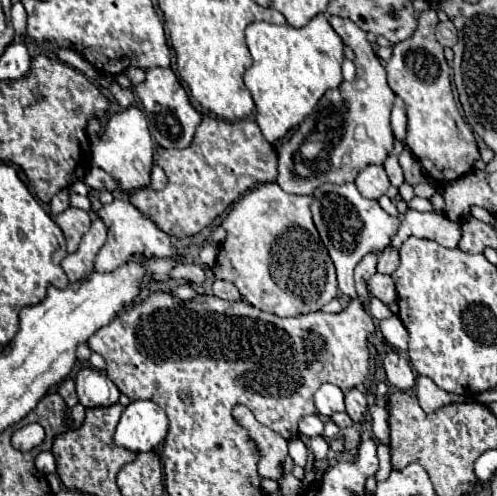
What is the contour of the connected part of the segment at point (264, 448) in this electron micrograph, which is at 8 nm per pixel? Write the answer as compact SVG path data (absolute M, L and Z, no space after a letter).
M239 404L233 408L233 418L249 430L249 434L253 436L253 440L259 444L263 458L259 462L259 474L263 478L275 478L279 480L283 476L283 468L285 468L285 460L289 456L287 452L287 440L273 432L271 428L263 426L261 422L255 420L253 412L247 410L247 406Z

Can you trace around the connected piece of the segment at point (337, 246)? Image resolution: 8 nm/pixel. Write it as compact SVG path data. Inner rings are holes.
M323 184L313 194L311 204L313 222L317 232L329 250L329 256L337 268L337 282L339 290L353 298L353 270L363 260L363 256L383 250L389 246L391 238L399 230L399 218L389 216L377 200L367 200L359 194L355 184Z

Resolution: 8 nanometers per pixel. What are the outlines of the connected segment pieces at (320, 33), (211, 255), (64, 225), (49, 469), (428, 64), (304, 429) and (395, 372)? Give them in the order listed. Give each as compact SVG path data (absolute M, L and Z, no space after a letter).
M317 14L303 28L293 28L289 24L277 26L253 22L247 26L245 38L253 56L253 64L245 72L243 80L255 100L255 120L267 142L275 144L293 126L303 122L307 114L311 114L311 110L327 90L341 86L345 46L323 14Z
M205 244L199 252L199 258L205 266L213 266L215 258L217 258L217 244Z
M67 208L59 216L55 216L55 222L65 234L69 252L75 252L79 248L83 234L87 234L87 230L91 228L89 214L85 210L79 210L79 208Z
M41 452L35 458L35 466L43 474L53 474L55 472L55 458L53 458L53 454L51 452Z
M433 8L421 12L415 34L393 46L393 56L385 70L391 90L403 98L407 108L407 146L419 158L429 178L443 186L471 172L481 156L477 150L475 134L461 116L451 90L451 68L433 30L437 22L437 12Z
M309 414L309 416L303 416L299 420L299 432L307 438L311 436L317 436L317 434L323 434L323 422L319 420L317 414Z
M387 352L387 356L383 358L383 368L387 372L387 380L401 388L401 390L409 390L413 388L415 384L415 374L413 374L413 368L409 364L409 360L401 354L401 352Z

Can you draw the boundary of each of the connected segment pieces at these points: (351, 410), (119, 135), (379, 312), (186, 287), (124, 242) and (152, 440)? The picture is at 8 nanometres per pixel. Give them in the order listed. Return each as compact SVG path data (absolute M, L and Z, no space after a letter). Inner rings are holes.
M351 388L345 394L345 406L347 406L347 414L353 418L353 422L361 422L367 412L367 398L359 388Z
M135 106L113 114L105 126L105 132L91 142L93 164L103 168L119 184L119 190L133 190L149 186L153 168L153 142L143 112Z
M377 298L369 300L369 310L371 310L371 316L375 316L377 320L385 320L385 318L393 318L395 316L391 310L387 310L387 304L383 304Z
M185 282L183 286L179 286L179 288L173 290L173 296L179 298L179 300L191 300L191 298L197 296L197 292L195 292L195 288L191 286L191 282Z
M119 200L105 204L99 210L99 218L105 222L109 228L109 236L105 246L99 250L97 260L95 260L95 272L111 272L117 270L119 266L125 266L133 258L169 258L173 254L173 244L165 232L161 232L151 220L147 220L129 200Z
M133 400L121 414L115 444L133 452L149 452L167 436L167 416L151 400Z

